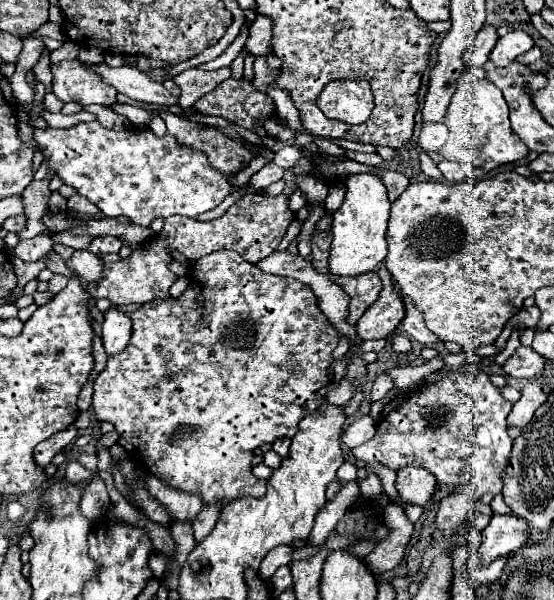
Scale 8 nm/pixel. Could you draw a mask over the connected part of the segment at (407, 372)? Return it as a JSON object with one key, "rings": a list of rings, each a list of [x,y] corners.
{"rings":[[[436,356],[434,360],[424,362],[424,364],[420,364],[420,366],[414,366],[414,368],[410,368],[410,366],[406,366],[406,368],[392,368],[392,370],[388,370],[388,374],[392,376],[396,388],[408,388],[408,386],[414,384],[416,380],[422,380],[424,376],[440,370],[442,366],[444,366],[442,356]]]}

